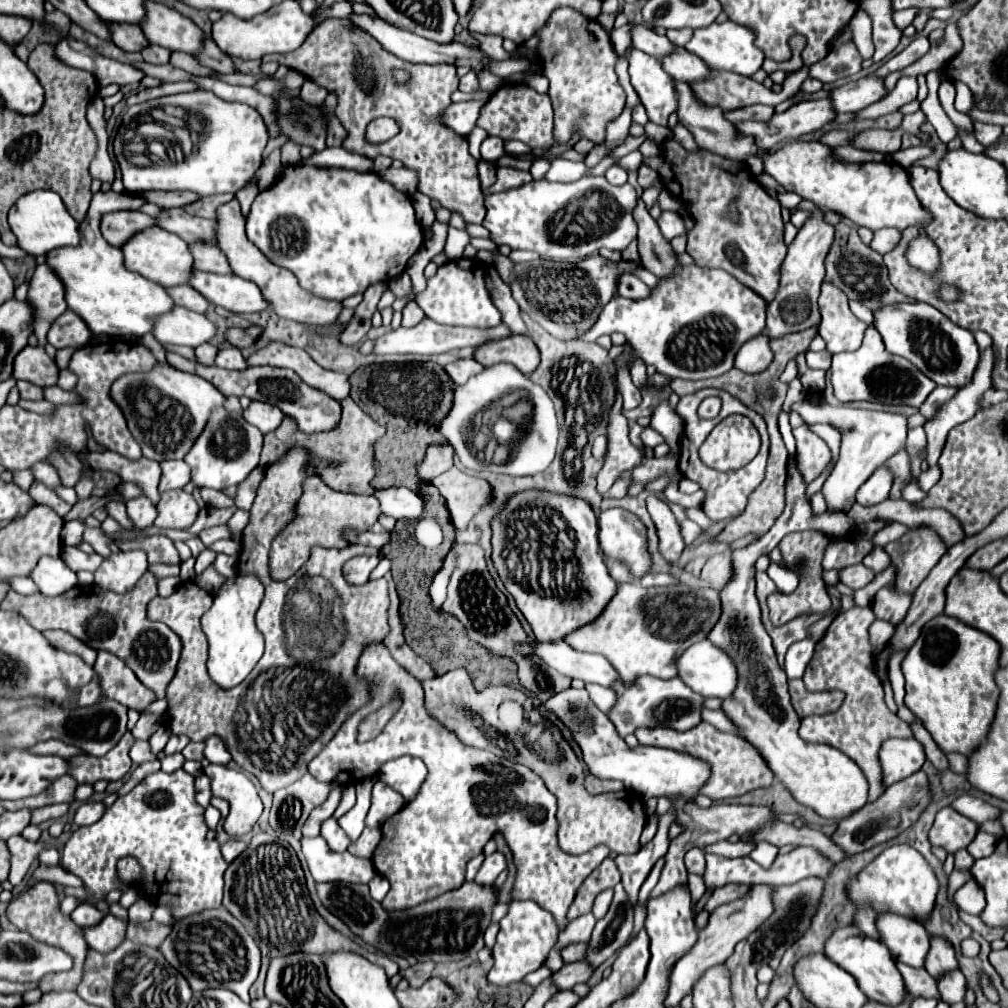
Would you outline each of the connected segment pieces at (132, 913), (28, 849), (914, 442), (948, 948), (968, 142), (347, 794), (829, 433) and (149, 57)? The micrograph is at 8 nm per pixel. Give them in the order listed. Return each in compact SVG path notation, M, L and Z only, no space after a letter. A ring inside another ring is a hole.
M143 899L143 903L135 903L135 905L129 907L129 921L137 921L137 923L149 921L151 915L153 915L153 909L155 909L155 907L149 905L149 903Z
M13 835L7 841L7 845L9 845L9 851L11 851L11 873L9 873L11 885L19 885L25 879L33 861L37 861L37 857L45 849L49 849L47 843L27 841L23 835Z
M913 427L909 429L909 453L911 451L917 451L917 449L923 449L927 445L927 435L925 435L925 429L923 427Z
M933 937L933 953L929 953L929 961L925 963L925 969L937 981L945 973L959 969L953 945L949 945L949 941L941 941L941 937Z
M957 127L957 135L959 135L959 139L961 139L961 143L963 143L963 147L967 149L967 151L973 151L973 153L981 153L985 147L981 147L979 143L977 143L977 139L975 139L975 135L973 135L973 131L965 131L965 129L961 129L961 127Z
M347 785L347 787L343 787L343 797L341 797L341 805L337 807L337 811L335 811L335 819L339 819L339 817L343 817L343 813L345 811L349 811L351 807L355 805L355 787L353 785Z
M813 425L813 429L817 431L817 435L821 435L827 441L827 445L833 451L833 459L837 461L837 457L839 457L839 443L841 443L839 431L833 429L833 427L829 427L829 425Z
M151 45L149 49L143 49L141 55L151 65L167 65L171 59L171 51L165 47L159 47L159 45Z

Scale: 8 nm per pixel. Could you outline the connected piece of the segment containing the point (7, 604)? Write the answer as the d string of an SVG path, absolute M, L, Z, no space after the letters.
M147 571L141 577L139 585L135 585L135 589L131 589L125 595L97 589L97 585L87 585L87 587L77 585L67 593L55 597L21 595L11 591L3 599L1 609L11 609L21 613L37 631L63 629L97 651L105 649L121 657L139 677L139 681L145 687L149 687L157 695L157 699L163 699L165 689L177 669L181 641L165 623L151 621L147 617L147 605L153 597L157 597L157 579Z

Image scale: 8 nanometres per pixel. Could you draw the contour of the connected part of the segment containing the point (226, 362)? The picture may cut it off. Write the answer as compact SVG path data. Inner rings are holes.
M237 347L219 349L217 359L215 359L215 365L221 367L221 369L231 369L231 371L239 371L239 369L247 369L249 367Z

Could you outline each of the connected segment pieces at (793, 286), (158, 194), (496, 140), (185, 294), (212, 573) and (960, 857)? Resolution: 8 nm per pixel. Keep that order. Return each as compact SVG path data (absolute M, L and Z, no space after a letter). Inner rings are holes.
M823 207L811 209L811 217L805 221L795 241L789 245L787 257L781 267L781 289L777 297L767 305L767 335L769 337L781 337L787 333L803 331L819 323L817 297L819 297L819 287L825 279L825 257L835 239L833 231L835 227L825 221L825 209Z
M149 191L149 193L139 193L139 195L145 195L147 201L157 203L165 209L185 207L185 205L195 203L199 199L199 195L191 193L191 191Z
M489 135L489 137L481 143L481 157L495 163L501 155L505 155L503 139L501 139L501 137L495 137L495 135Z
M179 285L177 289L167 289L167 293L173 297L177 305L197 313L207 313L211 307L211 303L201 293L197 293L193 287L187 287L187 285Z
M209 566L197 577L197 585L201 585L203 589L209 589L211 593L215 593L225 581L226 579L219 575L213 566Z
M959 849L955 853L955 867L959 867L959 869L969 869L973 865L973 861L975 859L971 857L971 853L967 849Z

